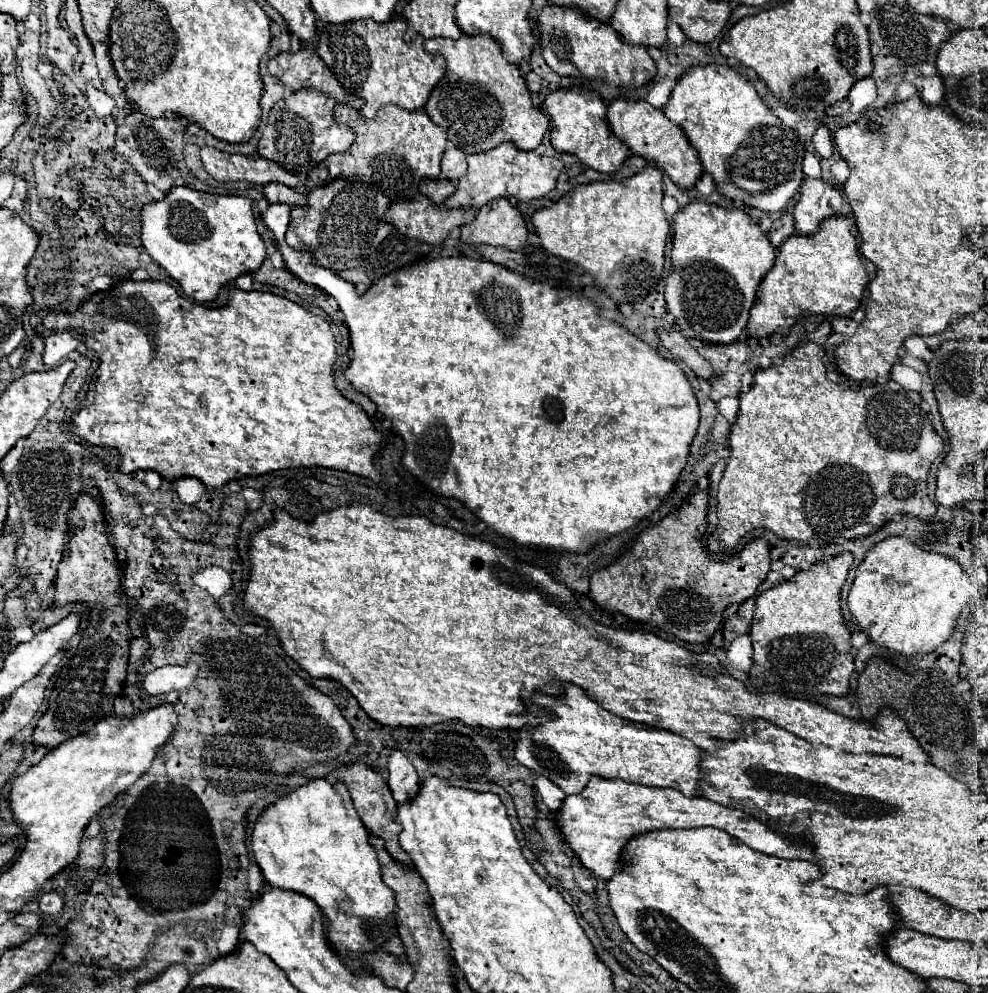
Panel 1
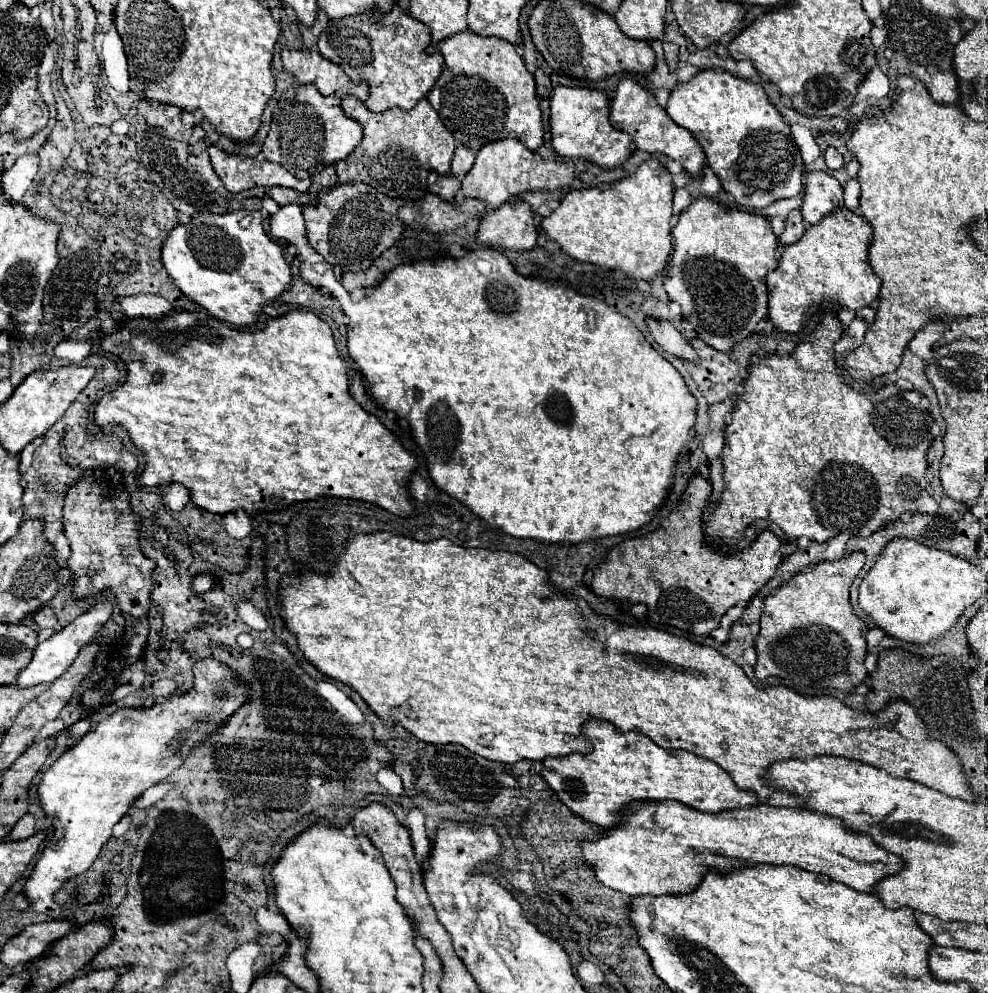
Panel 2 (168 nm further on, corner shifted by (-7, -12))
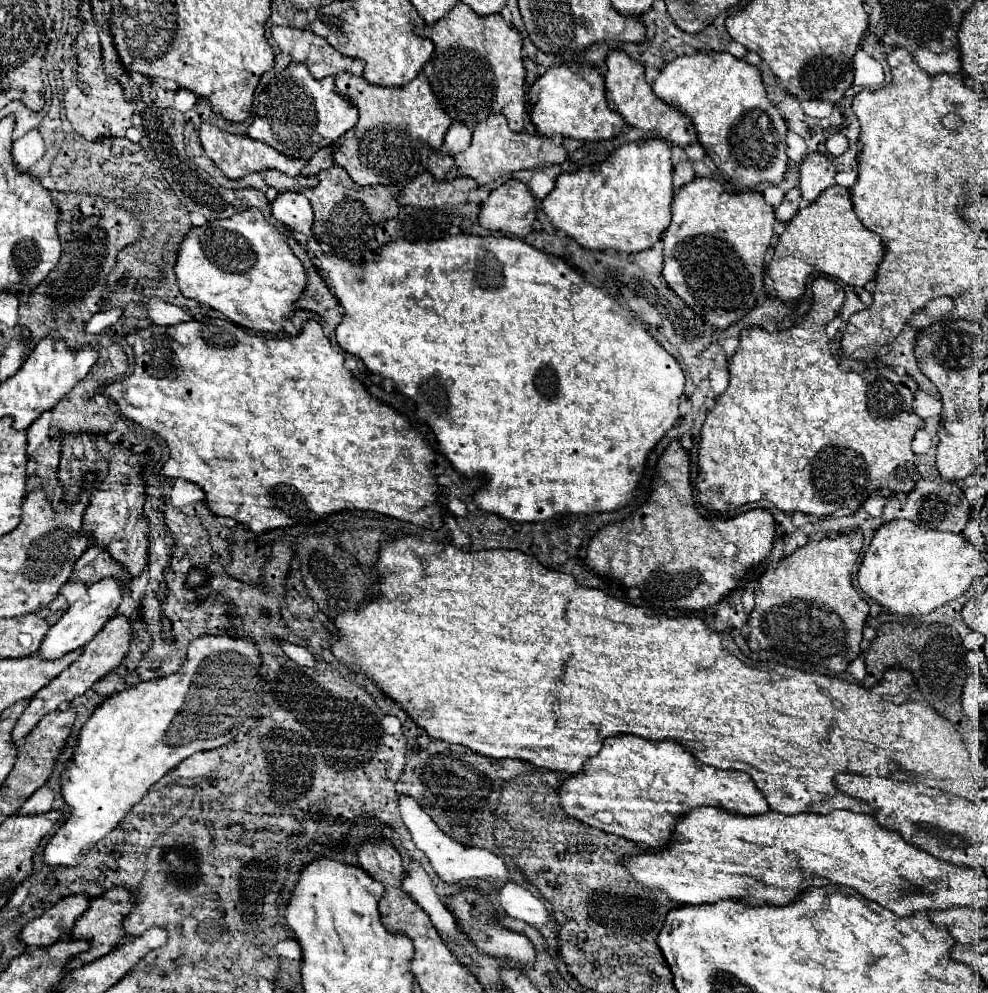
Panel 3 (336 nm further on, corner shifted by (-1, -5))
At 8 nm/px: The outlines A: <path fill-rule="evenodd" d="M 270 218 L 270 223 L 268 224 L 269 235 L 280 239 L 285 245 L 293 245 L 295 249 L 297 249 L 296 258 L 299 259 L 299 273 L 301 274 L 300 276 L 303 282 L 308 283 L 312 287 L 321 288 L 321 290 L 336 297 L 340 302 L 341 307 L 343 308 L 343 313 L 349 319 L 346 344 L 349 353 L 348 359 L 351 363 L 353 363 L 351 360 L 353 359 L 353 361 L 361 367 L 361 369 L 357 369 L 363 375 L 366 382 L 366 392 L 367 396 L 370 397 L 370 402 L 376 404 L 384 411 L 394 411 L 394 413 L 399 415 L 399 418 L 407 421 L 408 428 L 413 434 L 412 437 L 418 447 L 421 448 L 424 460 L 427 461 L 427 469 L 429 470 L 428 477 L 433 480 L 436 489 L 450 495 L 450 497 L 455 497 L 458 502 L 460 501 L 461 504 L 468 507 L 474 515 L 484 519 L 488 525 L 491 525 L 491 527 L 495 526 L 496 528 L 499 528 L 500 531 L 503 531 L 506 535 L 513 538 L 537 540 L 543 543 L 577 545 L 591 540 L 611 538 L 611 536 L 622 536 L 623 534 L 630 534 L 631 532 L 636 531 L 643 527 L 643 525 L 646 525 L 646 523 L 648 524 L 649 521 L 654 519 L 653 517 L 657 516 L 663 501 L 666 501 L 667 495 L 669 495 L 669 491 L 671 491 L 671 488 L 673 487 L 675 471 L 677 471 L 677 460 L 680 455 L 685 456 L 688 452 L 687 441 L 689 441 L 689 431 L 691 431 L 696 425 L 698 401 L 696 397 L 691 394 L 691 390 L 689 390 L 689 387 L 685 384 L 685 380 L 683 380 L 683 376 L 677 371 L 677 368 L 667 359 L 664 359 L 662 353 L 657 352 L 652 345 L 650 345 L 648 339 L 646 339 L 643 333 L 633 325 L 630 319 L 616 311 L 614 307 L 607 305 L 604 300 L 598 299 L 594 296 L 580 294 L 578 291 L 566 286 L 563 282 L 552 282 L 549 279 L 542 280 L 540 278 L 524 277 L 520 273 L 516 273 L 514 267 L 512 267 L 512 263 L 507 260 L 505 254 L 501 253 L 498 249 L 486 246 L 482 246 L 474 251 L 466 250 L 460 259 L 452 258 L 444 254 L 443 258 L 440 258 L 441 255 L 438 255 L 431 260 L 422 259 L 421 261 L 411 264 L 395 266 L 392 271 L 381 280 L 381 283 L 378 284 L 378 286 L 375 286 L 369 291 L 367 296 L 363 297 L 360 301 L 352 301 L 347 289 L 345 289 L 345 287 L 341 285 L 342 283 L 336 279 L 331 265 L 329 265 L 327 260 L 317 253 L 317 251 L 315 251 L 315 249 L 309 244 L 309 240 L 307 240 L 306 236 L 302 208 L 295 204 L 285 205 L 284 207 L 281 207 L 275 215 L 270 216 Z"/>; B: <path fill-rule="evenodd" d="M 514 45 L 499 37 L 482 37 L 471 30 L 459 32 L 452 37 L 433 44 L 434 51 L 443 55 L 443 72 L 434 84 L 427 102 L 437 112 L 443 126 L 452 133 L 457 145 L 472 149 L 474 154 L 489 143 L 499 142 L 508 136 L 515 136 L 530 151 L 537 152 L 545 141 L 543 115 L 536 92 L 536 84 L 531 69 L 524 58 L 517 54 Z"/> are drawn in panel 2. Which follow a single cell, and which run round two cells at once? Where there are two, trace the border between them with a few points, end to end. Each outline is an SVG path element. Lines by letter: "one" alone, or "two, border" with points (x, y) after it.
A: one
B: one

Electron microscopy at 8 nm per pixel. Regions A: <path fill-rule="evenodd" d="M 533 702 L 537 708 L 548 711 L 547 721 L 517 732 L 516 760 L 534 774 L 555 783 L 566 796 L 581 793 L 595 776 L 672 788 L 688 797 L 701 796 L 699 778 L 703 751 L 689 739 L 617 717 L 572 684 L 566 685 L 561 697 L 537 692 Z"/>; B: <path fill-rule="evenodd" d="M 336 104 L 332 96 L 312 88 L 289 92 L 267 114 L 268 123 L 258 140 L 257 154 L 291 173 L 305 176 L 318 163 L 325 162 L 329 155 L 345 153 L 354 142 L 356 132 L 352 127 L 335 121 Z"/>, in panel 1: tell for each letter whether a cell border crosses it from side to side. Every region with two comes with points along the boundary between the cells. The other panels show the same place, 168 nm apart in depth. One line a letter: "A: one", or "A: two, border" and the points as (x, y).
A: one
B: one

